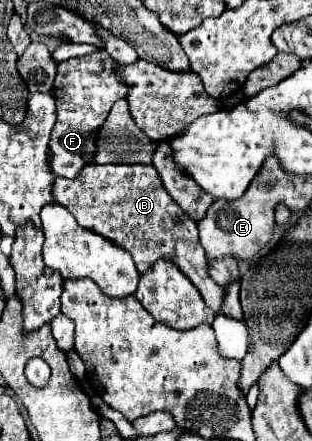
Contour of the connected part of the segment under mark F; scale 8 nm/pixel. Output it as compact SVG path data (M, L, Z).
M98 50L94 54L86 54L80 58L70 58L58 64L58 74L54 82L54 98L58 120L52 128L50 152L52 152L52 170L56 176L74 180L82 166L94 162L96 154L96 138L102 128L112 104L120 98L128 96L126 82L116 74L118 62L110 58L106 50Z

